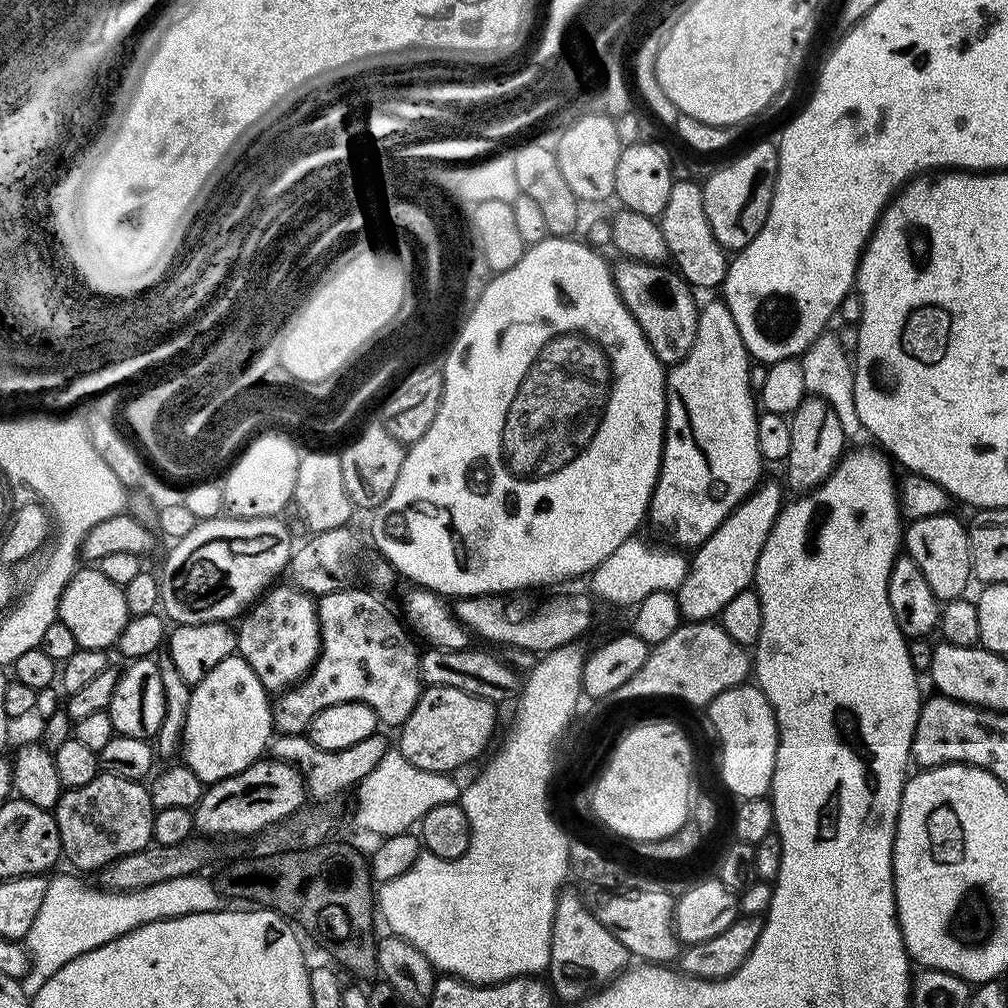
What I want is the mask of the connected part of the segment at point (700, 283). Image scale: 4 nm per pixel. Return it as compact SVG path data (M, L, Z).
M673 179L670 195L666 197L666 206L662 206L658 223L671 263L676 263L675 271L683 276L684 283L696 290L719 289L728 273L730 256L720 245L718 238L714 238L714 230L710 230L703 187L692 180Z

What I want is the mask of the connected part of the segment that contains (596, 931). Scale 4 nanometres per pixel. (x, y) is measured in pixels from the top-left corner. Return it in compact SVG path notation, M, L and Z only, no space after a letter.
M561 891L554 910L550 938L550 962L546 973L557 997L579 1002L616 979L630 964L626 946L602 924L588 907L588 901L576 892Z

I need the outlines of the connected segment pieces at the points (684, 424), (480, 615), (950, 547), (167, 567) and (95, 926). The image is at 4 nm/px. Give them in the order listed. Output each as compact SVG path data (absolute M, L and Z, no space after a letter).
M707 306L701 307L696 321L696 337L692 343L690 354L686 354L686 358L682 362L671 365L666 372L664 449L660 459L660 473L652 491L652 501L648 503L647 519L650 521L650 524L652 520L654 527L661 528L664 532L669 532L672 535L673 542L676 543L672 543L673 545L682 546L678 544L685 544L689 550L695 549L706 538L710 538L710 534L714 534L714 530L718 530L718 526L722 526L724 519L761 483L760 467L762 467L762 461L758 450L758 426L756 425L758 400L754 395L754 376L752 380L751 374L748 373L748 364L750 365L750 357L746 346L742 342L742 334L738 334L738 330L733 325L732 315L727 311L717 314L717 312L710 312Z
M591 595L585 596L560 596L557 600L548 600L545 604L540 604L537 608L532 608L529 612L524 612L520 604L508 606L504 604L503 599L488 596L461 596L455 601L454 613L471 632L473 637L481 636L484 640L489 640L492 644L502 644L509 648L524 648L526 651L535 654L548 653L555 648L566 644L572 644L579 641L583 632L588 632L592 628L592 623L596 620L597 601Z
M948 512L934 514L930 518L918 518L907 525L902 536L906 554L918 562L918 570L926 574L930 590L934 590L937 600L947 602L958 600L965 595L968 583L973 583L970 562L970 542L965 521Z
M219 516L197 521L189 534L170 547L159 573L161 611L175 625L202 625L237 619L278 578L276 576L287 569L294 551L294 538L281 517L242 519Z
M204 874L170 878L129 892L113 892L99 886L91 888L79 880L79 875L55 876L48 881L46 898L42 898L42 906L38 914L34 914L34 923L26 937L28 969L19 981L29 997L38 994L38 990L42 990L42 986L46 986L48 979L58 974L66 962L74 962L74 958L98 946L106 946L106 942L114 942L138 926L186 914L219 912L226 904L219 887L213 881L211 884Z

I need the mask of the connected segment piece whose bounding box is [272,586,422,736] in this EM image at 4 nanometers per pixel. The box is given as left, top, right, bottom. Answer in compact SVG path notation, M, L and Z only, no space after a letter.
M356 587L339 588L319 597L316 613L320 619L320 656L295 688L275 697L272 727L277 733L307 733L314 714L322 714L326 706L338 706L338 702L362 702L374 710L381 725L393 726L404 724L418 706L421 649L416 648L413 633L374 593Z

